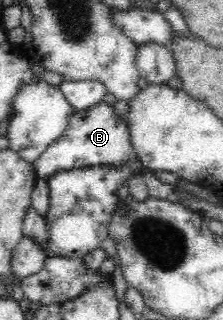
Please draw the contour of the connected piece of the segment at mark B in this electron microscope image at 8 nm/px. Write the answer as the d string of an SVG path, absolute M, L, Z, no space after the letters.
M102 101L99 106L72 114L64 133L51 142L47 150L33 163L34 170L37 177L47 179L55 172L72 168L93 167L100 163L112 166L118 165L121 160L135 160L135 151L129 142L127 126L113 111L113 107Z

